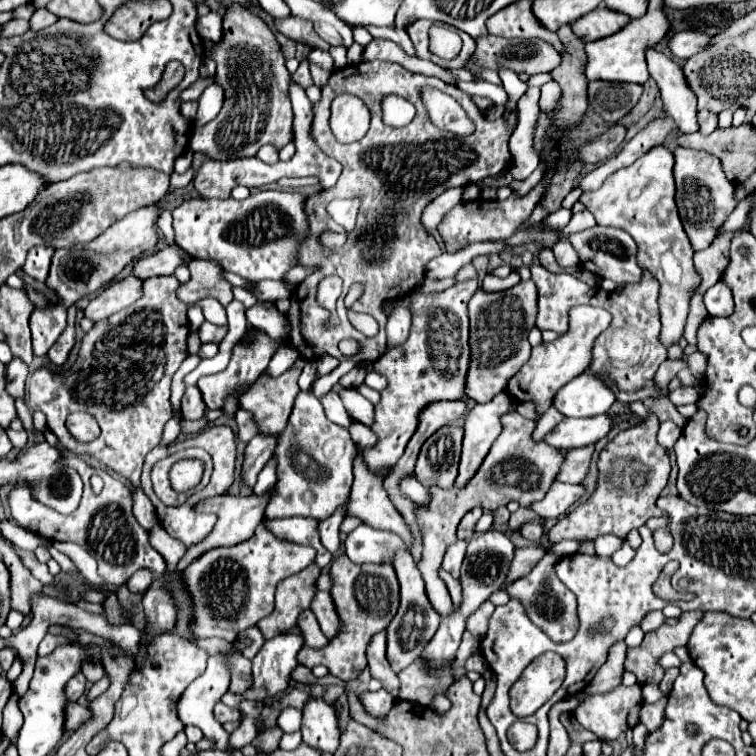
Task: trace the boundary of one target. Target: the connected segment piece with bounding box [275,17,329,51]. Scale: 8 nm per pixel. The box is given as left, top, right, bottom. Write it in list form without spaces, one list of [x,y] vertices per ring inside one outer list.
[[[289,17],[283,21],[275,21],[275,27],[279,33],[283,33],[285,37],[293,39],[295,43],[303,43],[311,49],[323,49],[329,51],[329,45],[313,31],[313,23],[299,19],[299,17]]]

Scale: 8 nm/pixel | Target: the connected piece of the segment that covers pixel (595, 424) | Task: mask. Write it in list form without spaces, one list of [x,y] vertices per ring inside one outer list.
[[[597,415],[589,419],[563,419],[547,435],[545,443],[555,449],[575,449],[597,443],[613,427],[613,419],[607,415]]]

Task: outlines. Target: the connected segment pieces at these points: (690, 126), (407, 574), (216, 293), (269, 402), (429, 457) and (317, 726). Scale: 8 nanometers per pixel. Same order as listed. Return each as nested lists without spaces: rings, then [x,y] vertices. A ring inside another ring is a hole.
[[[649,47],[645,55],[647,55],[645,59],[647,59],[649,75],[659,85],[661,99],[665,103],[665,113],[675,119],[679,131],[683,133],[697,131],[697,117],[695,117],[697,101],[689,85],[685,83],[681,67],[665,53],[657,51],[655,47]]]
[[[409,551],[397,553],[397,557],[393,557],[393,567],[401,585],[401,605],[397,615],[387,627],[387,659],[389,659],[389,665],[395,669],[395,673],[399,673],[401,669],[405,669],[405,665],[411,665],[419,657],[419,653],[425,649],[425,645],[431,641],[433,633],[437,631],[437,625],[441,623],[441,617],[431,607],[425,595],[425,585],[411,553]]]
[[[194,258],[188,268],[190,280],[179,285],[177,289],[177,297],[181,297],[183,303],[193,303],[193,301],[207,297],[219,299],[223,307],[231,303],[233,300],[232,285],[222,278],[221,273],[224,269],[216,261]]]
[[[297,359],[295,365],[277,379],[261,377],[249,393],[241,397],[241,409],[253,413],[259,433],[279,433],[285,429],[293,401],[301,391],[297,385],[305,361]]]
[[[443,425],[423,443],[415,465],[415,475],[423,487],[453,487],[461,457],[461,439],[461,427]]]
[[[313,697],[303,705],[303,743],[321,749],[321,753],[335,753],[341,737],[333,705]]]

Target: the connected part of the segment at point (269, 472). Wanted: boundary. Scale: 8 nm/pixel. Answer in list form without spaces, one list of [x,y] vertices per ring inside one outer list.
[[[271,459],[267,461],[267,465],[265,465],[265,469],[263,469],[263,473],[259,475],[259,479],[257,479],[257,485],[253,487],[253,495],[257,495],[257,497],[263,497],[273,485],[275,485],[275,467],[273,467],[275,463],[271,463]]]

